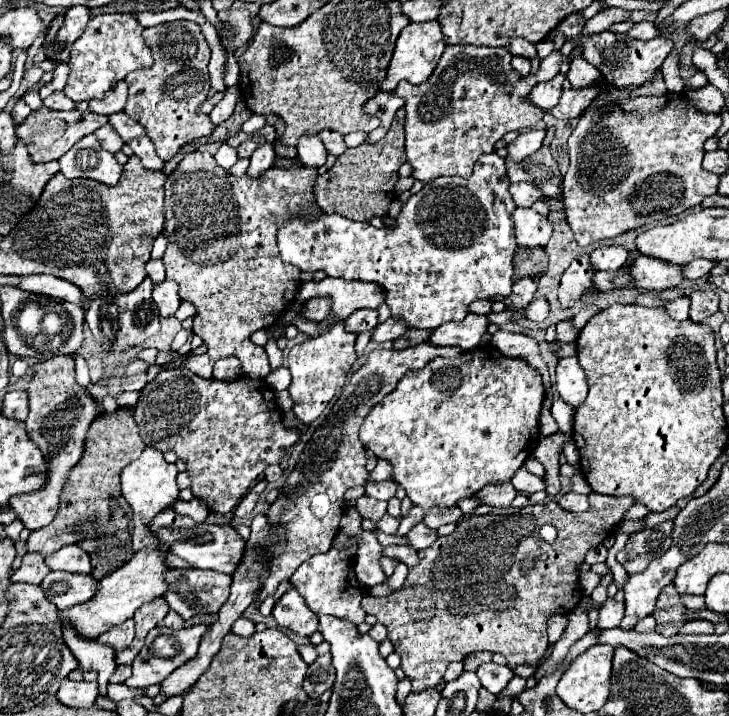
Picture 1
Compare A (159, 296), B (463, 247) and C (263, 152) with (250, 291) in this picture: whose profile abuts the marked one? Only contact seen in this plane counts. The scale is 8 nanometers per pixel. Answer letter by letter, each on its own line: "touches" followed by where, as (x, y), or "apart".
A: touches (178, 286)
B: touches (278, 248)
C: touches (260, 176)

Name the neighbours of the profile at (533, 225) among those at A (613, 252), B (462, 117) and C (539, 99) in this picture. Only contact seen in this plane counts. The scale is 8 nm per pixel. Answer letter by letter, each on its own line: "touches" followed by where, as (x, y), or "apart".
A: apart
B: apart
C: apart

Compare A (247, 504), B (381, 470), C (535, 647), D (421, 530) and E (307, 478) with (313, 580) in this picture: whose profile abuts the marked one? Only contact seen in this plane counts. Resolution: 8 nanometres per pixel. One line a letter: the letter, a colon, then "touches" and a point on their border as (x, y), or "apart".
A: apart
B: apart
C: touches (362, 606)
D: apart
E: touches (308, 559)

